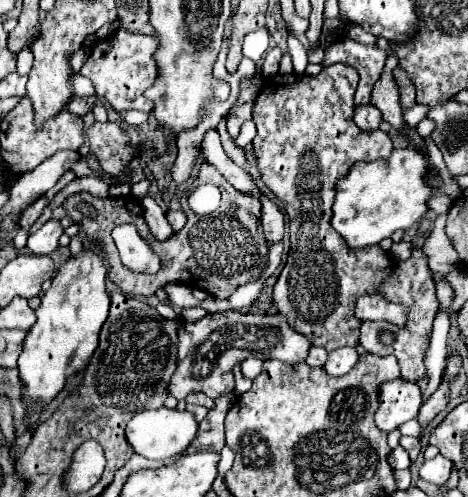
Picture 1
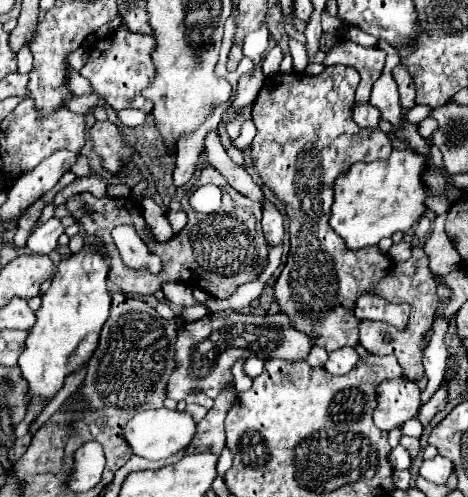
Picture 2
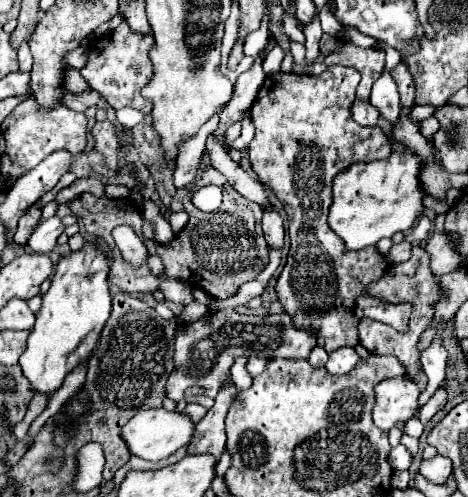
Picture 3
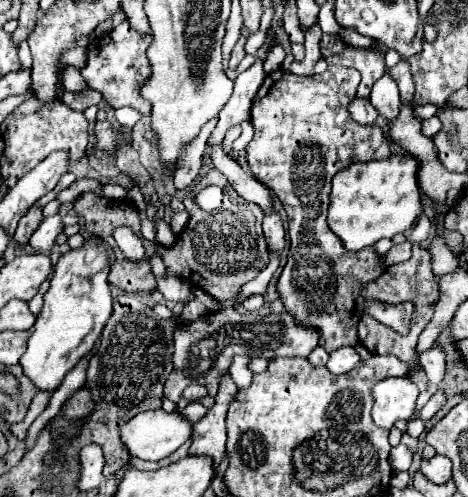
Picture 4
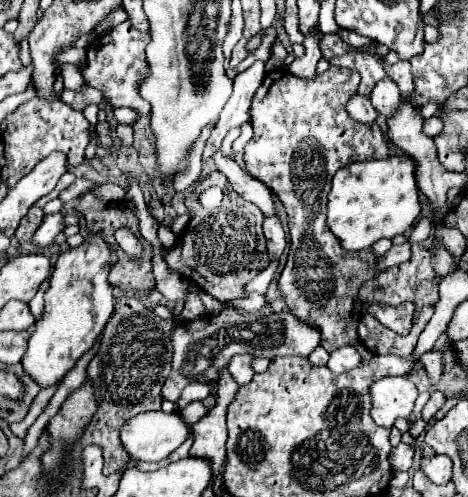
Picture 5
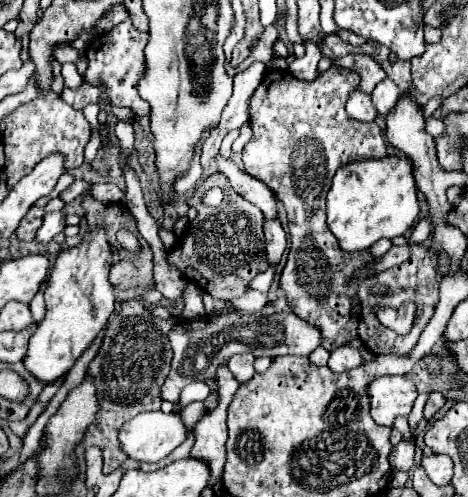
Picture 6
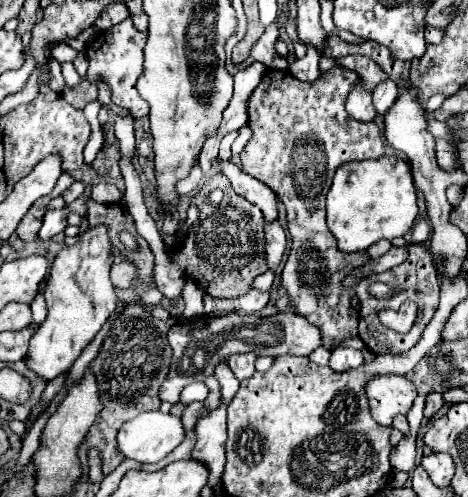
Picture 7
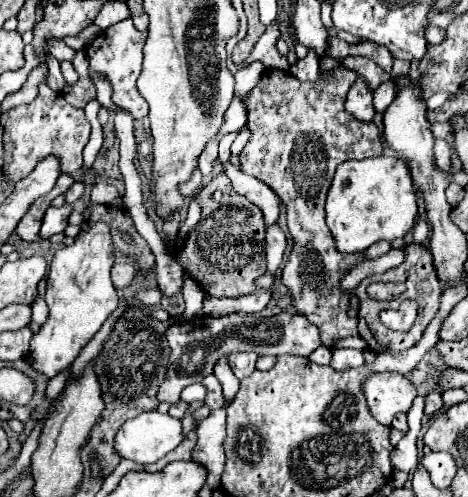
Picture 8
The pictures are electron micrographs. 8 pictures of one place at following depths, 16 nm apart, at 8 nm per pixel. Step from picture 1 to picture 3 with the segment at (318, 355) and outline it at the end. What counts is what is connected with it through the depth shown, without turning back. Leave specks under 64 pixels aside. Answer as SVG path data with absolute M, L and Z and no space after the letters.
M316 346L316 348L310 352L310 356L308 356L308 362L310 362L312 366L324 366L324 364L328 362L328 352L326 352L324 348Z

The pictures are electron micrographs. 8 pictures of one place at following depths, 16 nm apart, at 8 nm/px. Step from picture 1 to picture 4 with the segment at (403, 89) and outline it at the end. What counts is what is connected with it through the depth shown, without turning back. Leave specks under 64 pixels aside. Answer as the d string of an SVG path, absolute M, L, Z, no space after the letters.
M400 60L400 62L398 62L396 66L392 66L392 68L386 66L386 72L388 72L390 78L398 84L402 102L410 104L410 102L412 102L412 96L414 96L414 82L412 82L412 74L410 74L410 64L408 64L406 60Z

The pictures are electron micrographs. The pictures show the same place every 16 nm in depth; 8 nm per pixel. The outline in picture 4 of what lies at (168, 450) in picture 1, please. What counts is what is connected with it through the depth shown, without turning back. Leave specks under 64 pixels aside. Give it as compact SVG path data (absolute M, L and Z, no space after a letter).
M162 408L140 412L132 420L128 420L120 432L120 438L124 440L124 446L128 448L130 456L140 458L140 460L150 460L150 462L158 462L158 460L170 456L190 436L192 436L192 424L178 412L164 412Z

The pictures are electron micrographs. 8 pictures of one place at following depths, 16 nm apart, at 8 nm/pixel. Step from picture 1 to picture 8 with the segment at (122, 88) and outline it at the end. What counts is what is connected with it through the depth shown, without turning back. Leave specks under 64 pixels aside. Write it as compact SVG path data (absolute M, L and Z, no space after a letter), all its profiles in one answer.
M126 18L126 20L122 20L114 26L106 28L86 48L86 54L88 54L88 60L90 60L90 70L96 70L110 80L110 84L114 88L114 94L112 94L114 104L130 110L132 118L136 118L136 120L148 116L148 104L142 100L142 96L136 88L136 80L142 72L144 42L146 42L146 32L136 30L134 24L132 24L132 18Z

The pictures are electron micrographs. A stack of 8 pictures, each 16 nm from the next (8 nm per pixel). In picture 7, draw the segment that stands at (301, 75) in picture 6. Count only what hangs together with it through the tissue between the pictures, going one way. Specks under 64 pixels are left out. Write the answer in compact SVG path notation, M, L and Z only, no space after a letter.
M306 46L306 48L306 56L289 64L289 72L300 81L313 82L320 75L318 64L322 55L314 46Z

